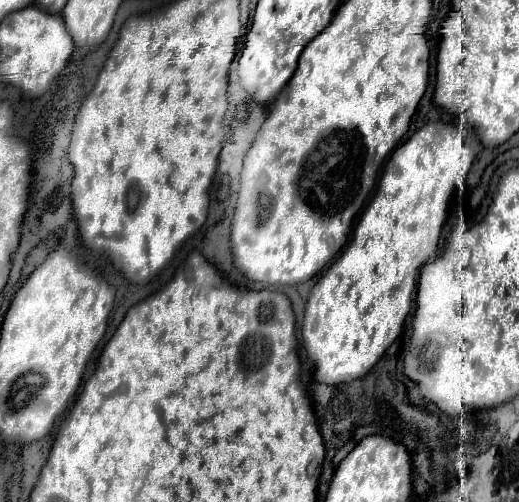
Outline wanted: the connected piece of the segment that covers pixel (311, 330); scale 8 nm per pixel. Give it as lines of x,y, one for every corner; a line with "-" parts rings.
426,123
392,153
384,167
378,191
360,215
352,239
314,285
306,303
302,339
308,357
316,367
316,381
338,385
366,375
402,333
406,315
412,307
420,269
434,259
440,231
446,221
448,201
458,183
470,171
472,159
474,155
464,145
458,129
446,123

